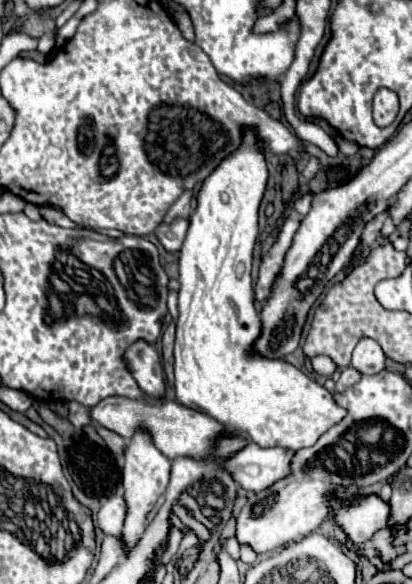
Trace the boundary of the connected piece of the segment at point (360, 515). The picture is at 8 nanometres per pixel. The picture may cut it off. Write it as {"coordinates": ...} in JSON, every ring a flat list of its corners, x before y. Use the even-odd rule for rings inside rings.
{"coordinates":[[370,494,362,500,354,500,350,506,340,506,334,512,334,522,358,544,368,542,376,530,384,528,390,518,390,506,378,496]]}

